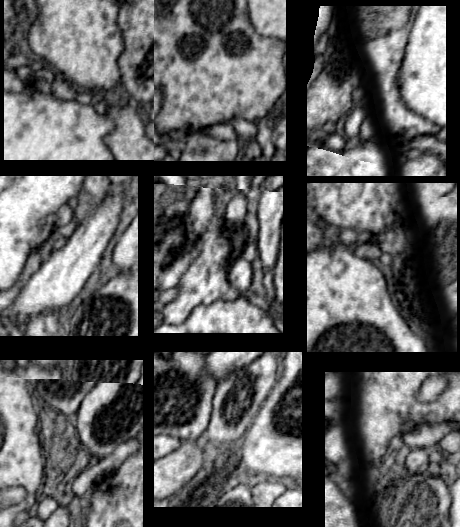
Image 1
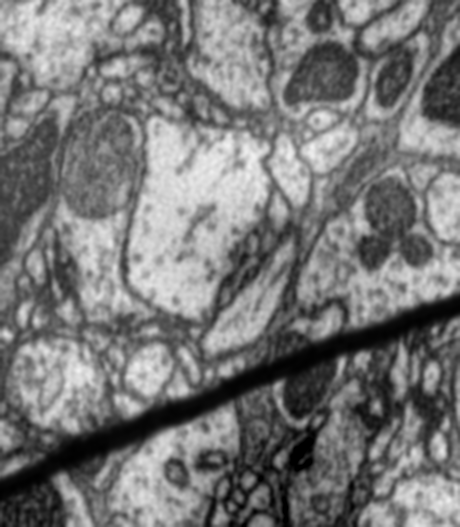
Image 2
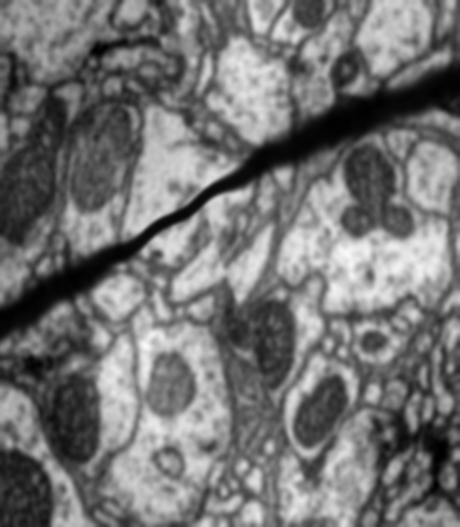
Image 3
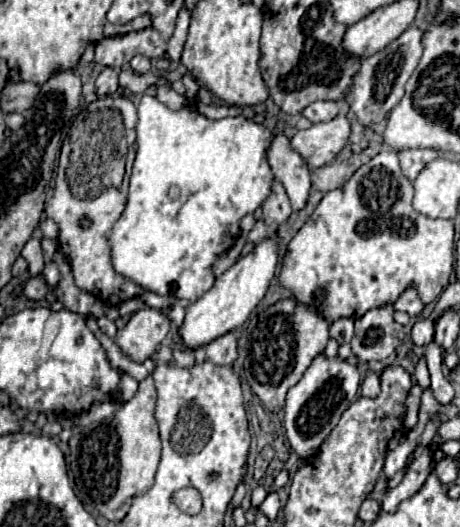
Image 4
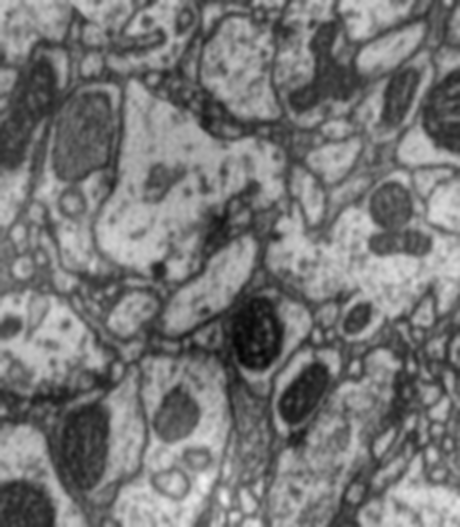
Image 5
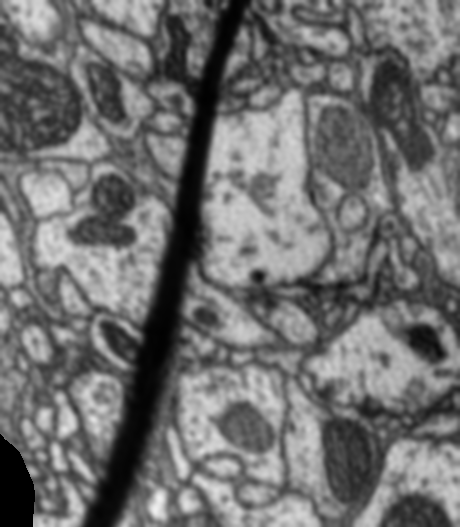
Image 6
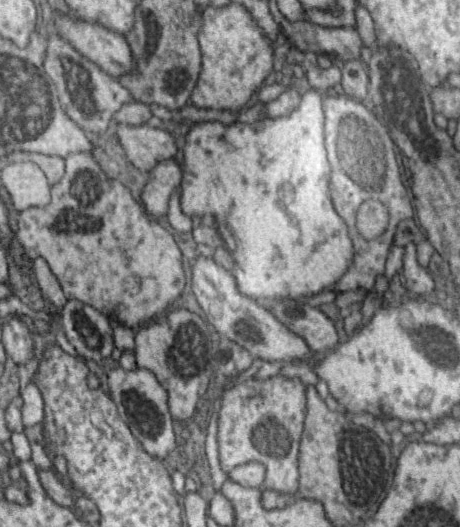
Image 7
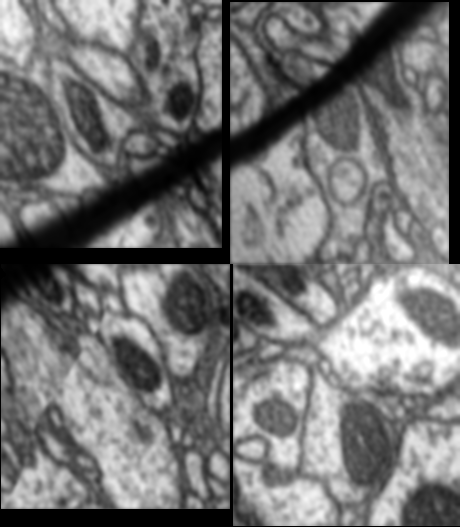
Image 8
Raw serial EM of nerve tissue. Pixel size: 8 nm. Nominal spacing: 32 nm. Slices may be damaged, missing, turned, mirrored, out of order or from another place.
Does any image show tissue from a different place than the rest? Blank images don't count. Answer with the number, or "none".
none

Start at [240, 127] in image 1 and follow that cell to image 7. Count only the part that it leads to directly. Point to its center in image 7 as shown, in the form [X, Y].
[52, 293]

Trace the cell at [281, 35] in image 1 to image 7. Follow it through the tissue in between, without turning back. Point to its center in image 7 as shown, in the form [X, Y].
[28, 188]

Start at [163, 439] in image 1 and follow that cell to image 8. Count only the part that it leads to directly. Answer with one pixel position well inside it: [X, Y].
[136, 145]

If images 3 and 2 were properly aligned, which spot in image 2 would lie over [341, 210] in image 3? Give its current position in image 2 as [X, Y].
[359, 239]

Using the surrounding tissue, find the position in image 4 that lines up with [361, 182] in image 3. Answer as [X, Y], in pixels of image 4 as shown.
[373, 196]

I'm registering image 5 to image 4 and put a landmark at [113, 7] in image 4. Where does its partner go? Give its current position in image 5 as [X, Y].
[127, 24]

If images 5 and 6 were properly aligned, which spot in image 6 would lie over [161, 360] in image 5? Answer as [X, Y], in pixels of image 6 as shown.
[258, 369]

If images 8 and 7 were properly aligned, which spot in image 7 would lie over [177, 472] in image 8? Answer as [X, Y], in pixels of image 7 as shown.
[178, 516]

